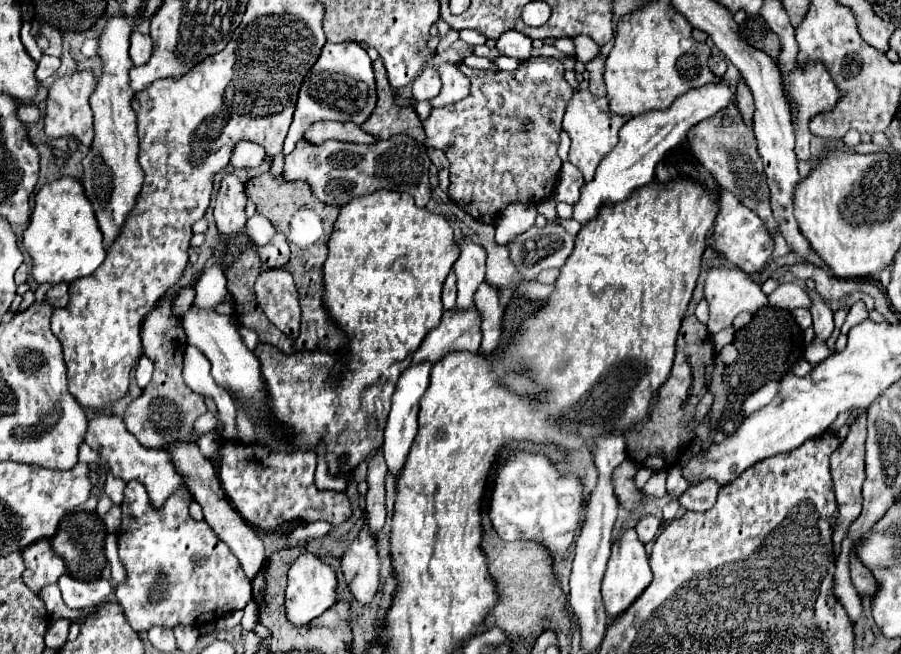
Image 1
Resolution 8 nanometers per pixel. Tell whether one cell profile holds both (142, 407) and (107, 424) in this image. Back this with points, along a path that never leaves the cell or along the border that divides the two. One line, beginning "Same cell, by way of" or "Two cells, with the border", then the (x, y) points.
Two cells, with the border (123, 419), (128, 431), (142, 445), (152, 449), (166, 450)

